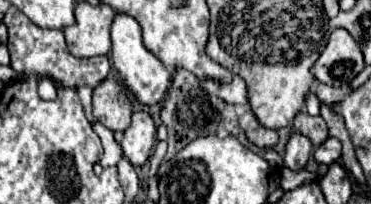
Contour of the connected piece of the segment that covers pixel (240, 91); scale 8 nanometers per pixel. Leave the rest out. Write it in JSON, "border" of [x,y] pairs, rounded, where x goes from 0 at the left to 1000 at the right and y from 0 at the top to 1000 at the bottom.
{"border":[[[628,368],[623,407],[585,407],[569,387],[542,387],[536,397],[547,417],[547,436],[558,436],[558,456],[612,495],[612,505],[666,505],[666,426],[660,397],[644,368]]]}

